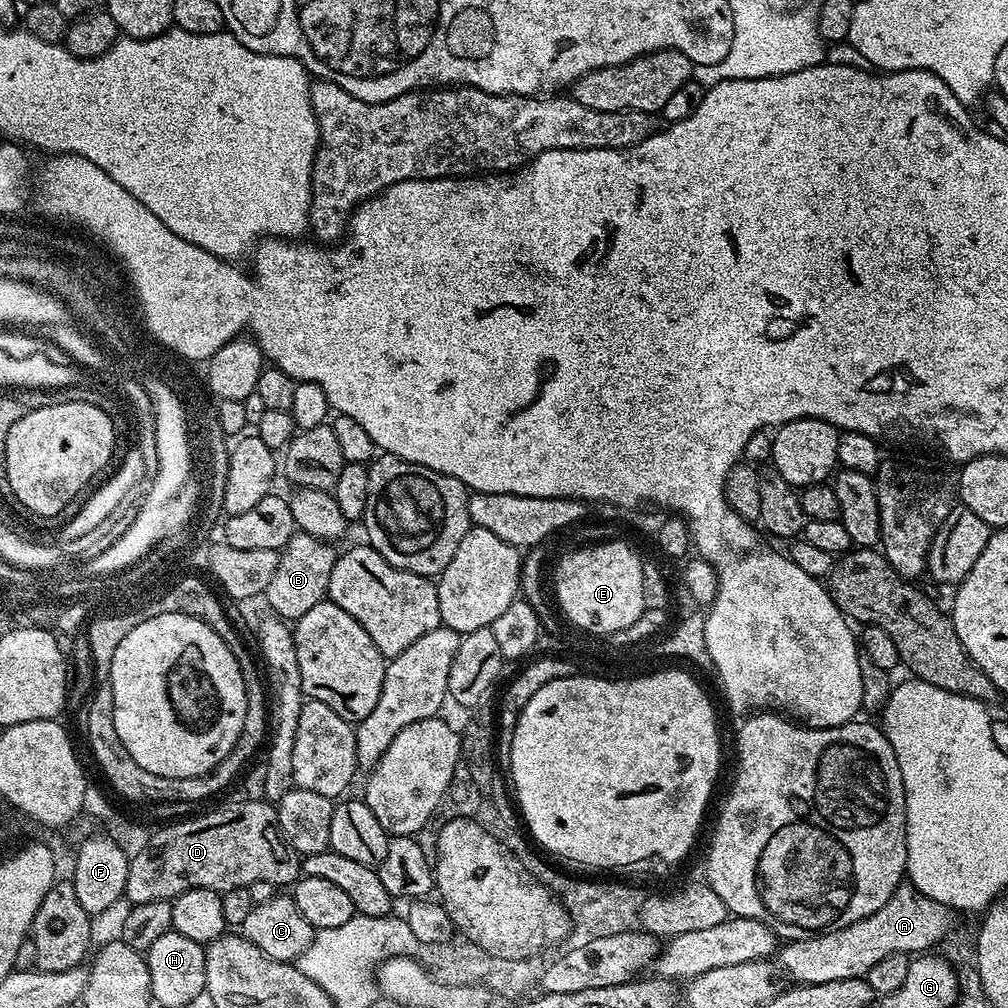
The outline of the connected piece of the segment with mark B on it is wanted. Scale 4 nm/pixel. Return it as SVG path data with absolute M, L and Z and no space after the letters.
M299 530L292 533L284 544L278 566L274 570L274 578L270 578L270 586L266 593L268 604L277 617L288 622L299 620L306 610L314 610L326 599L330 586L330 570L334 570L334 562L338 555L337 549L331 543L314 538Z

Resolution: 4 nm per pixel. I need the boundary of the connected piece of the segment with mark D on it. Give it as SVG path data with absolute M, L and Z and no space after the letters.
M252 798L252 808L244 808L244 812L240 812L240 820L232 820L232 824L220 824L220 828L208 828L208 832L196 832L196 828L177 828L175 823L165 823L158 828L141 847L144 849L128 861L123 899L128 900L129 905L158 900L173 901L191 888L205 888L223 894L235 888L247 888L254 882L292 886L302 875L301 853L288 843L280 826L277 805L263 798Z

